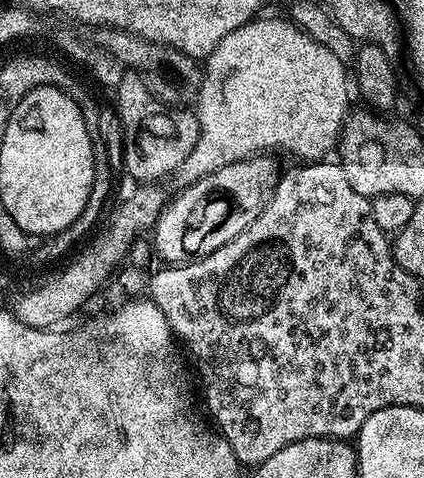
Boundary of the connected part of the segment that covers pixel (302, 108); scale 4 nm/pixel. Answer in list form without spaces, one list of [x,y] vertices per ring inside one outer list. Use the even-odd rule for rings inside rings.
[[[255,16],[248,23],[236,27],[234,31],[224,35],[224,39],[220,39],[220,43],[210,53],[209,57],[205,58],[204,68],[201,70],[201,85],[198,86],[196,94],[196,104],[198,103],[198,109],[196,108],[198,138],[188,155],[188,159],[184,159],[182,168],[177,170],[176,178],[178,177],[179,186],[193,185],[194,182],[199,181],[204,175],[214,173],[220,167],[226,167],[228,163],[234,163],[245,157],[266,155],[274,151],[270,149],[283,149],[284,152],[291,153],[294,157],[299,157],[297,160],[302,163],[321,161],[330,153],[333,154],[335,152],[338,139],[342,135],[343,124],[352,109],[352,106],[350,106],[352,85],[349,80],[346,82],[347,66],[340,59],[336,59],[336,55],[332,55],[332,51],[328,51],[328,47],[316,43],[316,39],[312,39],[308,34],[302,32],[293,21],[285,16],[282,16],[283,18],[266,16]]]

